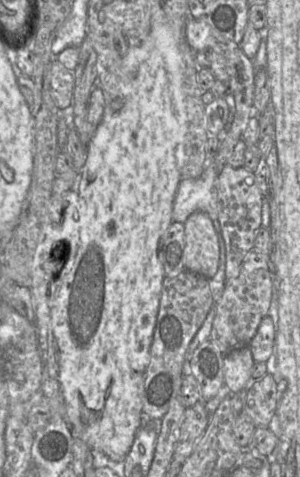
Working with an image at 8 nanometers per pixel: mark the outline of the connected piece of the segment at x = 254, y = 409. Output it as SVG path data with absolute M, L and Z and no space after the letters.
M266 373L259 380L252 380L246 388L246 399L240 413L245 414L255 427L269 427L276 414L277 386L273 376Z

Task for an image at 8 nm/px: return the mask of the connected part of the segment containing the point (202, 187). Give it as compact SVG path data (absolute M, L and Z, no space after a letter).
M207 160L198 178L181 180L173 202L172 221L183 223L192 213L202 211L212 220L216 233L221 232L215 189L217 176L213 160Z

